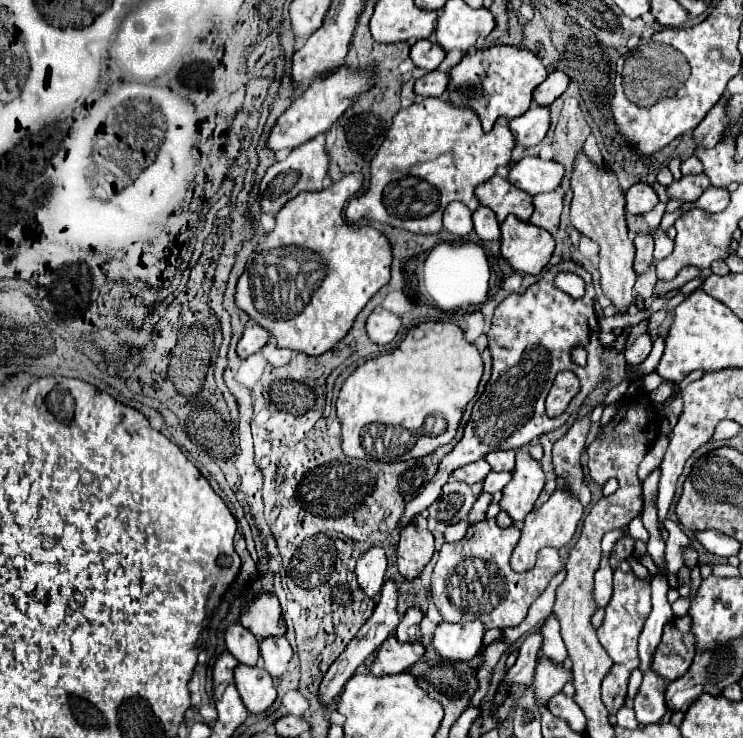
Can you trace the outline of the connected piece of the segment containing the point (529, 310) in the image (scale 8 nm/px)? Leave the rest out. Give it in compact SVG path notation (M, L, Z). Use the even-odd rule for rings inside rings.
M560 261L558 265L552 265L538 283L526 289L526 293L514 293L508 295L494 311L492 327L488 331L488 347L494 359L492 377L486 385L486 391L478 401L474 403L472 417L464 429L462 439L456 443L456 447L442 459L434 479L424 487L424 491L406 503L400 525L412 521L412 517L420 515L424 509L428 509L438 497L442 485L448 481L452 471L458 467L464 467L472 461L484 459L490 451L504 451L504 449L520 449L528 445L532 439L550 433L558 427L562 427L568 417L580 409L584 399L608 379L608 367L604 365L602 353L604 347L598 341L600 325L594 311L594 285L590 273L576 265L574 261ZM560 271L572 271L580 275L586 281L586 295L582 299L572 299L570 295L562 293L554 287L554 277ZM574 345L582 345L588 351L588 363L586 367L578 367L570 361L570 349ZM560 371L572 371L580 379L580 393L574 397L570 407L564 415L552 419L546 415L544 399L548 395L548 389Z

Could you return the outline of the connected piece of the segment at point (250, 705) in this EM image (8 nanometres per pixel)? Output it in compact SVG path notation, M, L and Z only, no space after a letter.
M238 665L234 671L234 679L236 689L250 713L254 715L264 713L276 701L276 689L272 677L264 669Z

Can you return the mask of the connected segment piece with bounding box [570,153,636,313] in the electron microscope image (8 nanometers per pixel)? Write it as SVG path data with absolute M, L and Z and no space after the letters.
M584 153L578 155L574 175L572 175L572 191L574 199L570 205L570 221L572 225L592 241L600 245L600 275L602 275L602 291L608 299L612 299L614 307L624 313L634 301L634 243L628 239L626 229L626 209L624 195L618 187L618 181L612 171L606 167L596 167Z

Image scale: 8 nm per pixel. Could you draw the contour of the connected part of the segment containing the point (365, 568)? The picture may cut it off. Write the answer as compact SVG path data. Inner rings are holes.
M372 547L358 559L356 577L358 577L358 585L370 599L378 597L386 577L386 555L382 547Z

